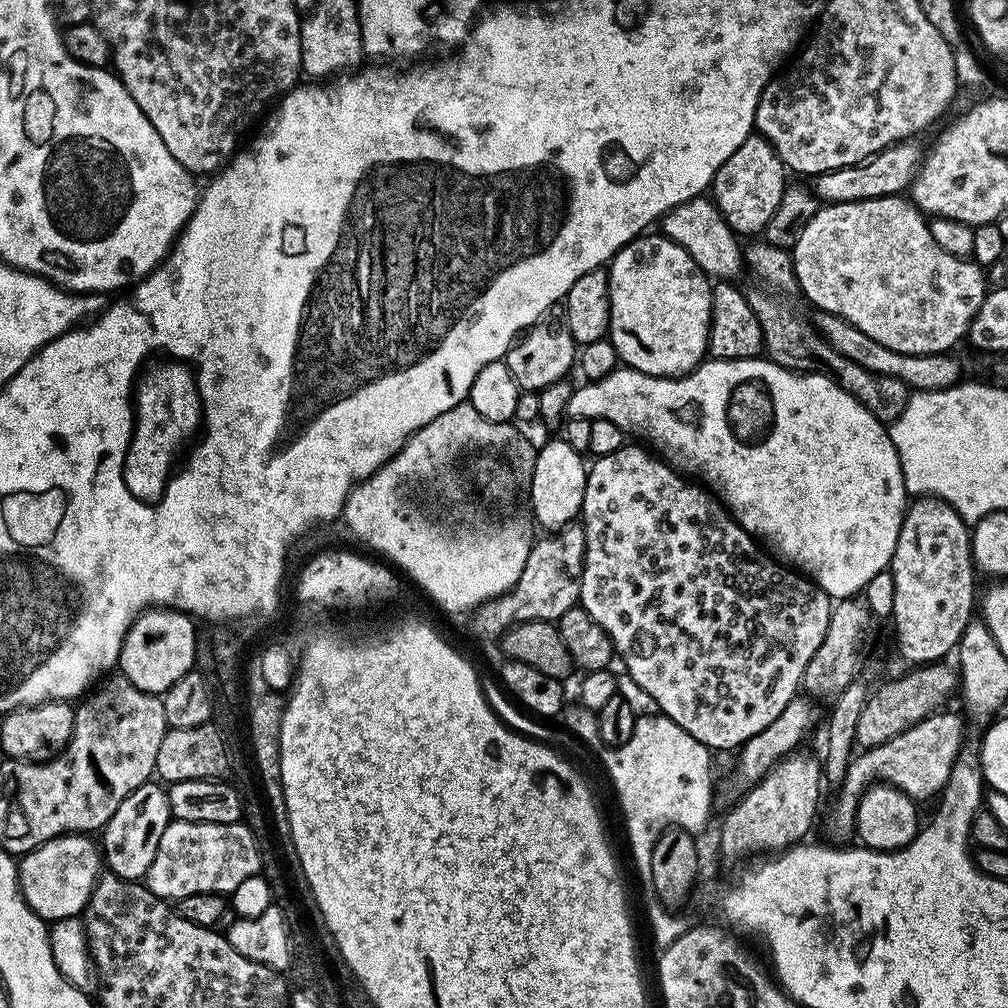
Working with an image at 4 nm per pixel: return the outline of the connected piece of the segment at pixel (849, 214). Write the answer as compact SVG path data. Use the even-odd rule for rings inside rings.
M903 195L879 196L873 200L859 200L858 202L842 202L841 204L824 204L806 222L806 230L802 230L802 238L798 238L796 245L791 248L792 271L796 274L796 282L799 291L804 291L804 296L813 304L813 309L821 312L829 312L862 330L866 338L874 338L874 342L880 342L889 350L896 350L898 354L938 354L939 352L951 353L952 347L959 340L963 341L968 334L968 327L972 319L978 314L986 295L986 272L979 264L971 259L946 254L938 242L934 242L934 237L930 235L928 220L923 212L912 203L911 199Z

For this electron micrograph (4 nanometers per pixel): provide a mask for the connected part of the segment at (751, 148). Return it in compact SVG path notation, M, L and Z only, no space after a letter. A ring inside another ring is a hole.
M753 134L718 166L718 174L714 174L710 189L711 199L722 214L722 218L732 227L733 232L741 237L763 233L766 222L774 218L774 210L778 210L778 202L782 202L782 194L786 187L786 169L782 158L770 146L765 136Z

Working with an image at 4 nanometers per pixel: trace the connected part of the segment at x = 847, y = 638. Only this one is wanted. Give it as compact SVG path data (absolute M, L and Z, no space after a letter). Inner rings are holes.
M849 598L833 603L830 622L826 626L826 638L822 638L822 646L814 650L814 658L806 662L806 670L800 679L803 691L807 695L813 698L821 698L820 696L835 698L860 675L862 663L860 647L864 644L868 623L873 623L873 620L874 617L863 599Z

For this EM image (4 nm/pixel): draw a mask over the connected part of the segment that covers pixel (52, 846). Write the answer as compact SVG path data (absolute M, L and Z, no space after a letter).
M84 834L59 836L19 861L20 893L24 900L46 922L79 917L88 904L96 881L102 875L102 852L97 841Z

